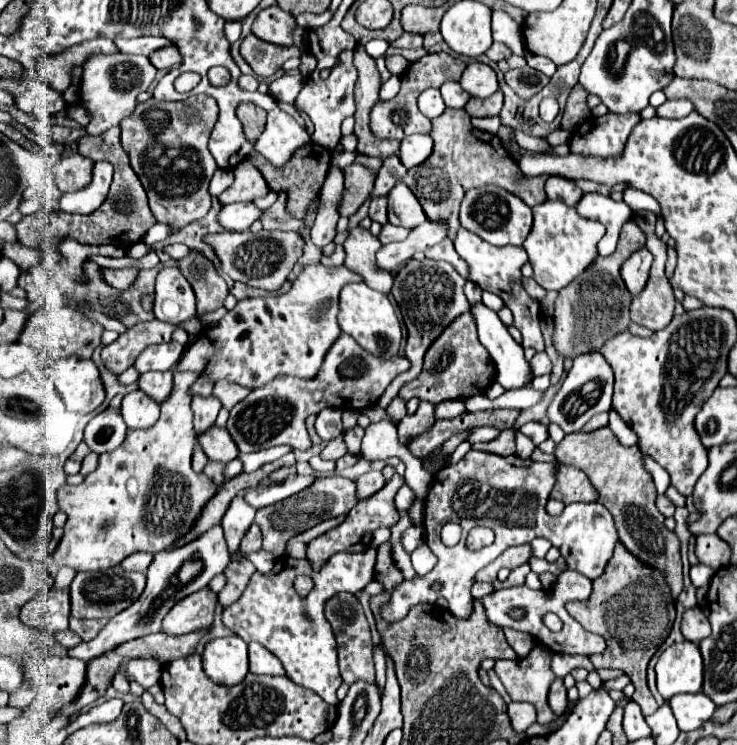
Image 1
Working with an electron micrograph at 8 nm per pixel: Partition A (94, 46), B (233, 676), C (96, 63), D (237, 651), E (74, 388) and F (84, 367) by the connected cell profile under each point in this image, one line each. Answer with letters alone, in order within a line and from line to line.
A
B D
C
E F

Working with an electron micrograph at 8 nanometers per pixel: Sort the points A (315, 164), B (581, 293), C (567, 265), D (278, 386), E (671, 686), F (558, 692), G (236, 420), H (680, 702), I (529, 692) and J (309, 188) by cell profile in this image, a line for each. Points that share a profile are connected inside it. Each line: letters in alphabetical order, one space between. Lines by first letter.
A J
B
C
D G
E
F
H
I

